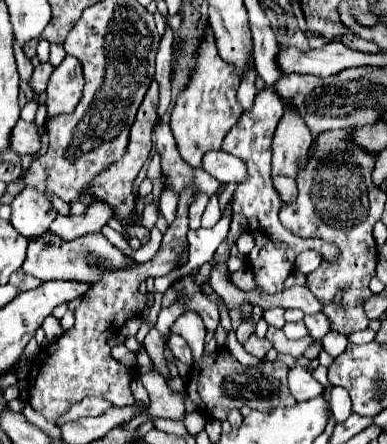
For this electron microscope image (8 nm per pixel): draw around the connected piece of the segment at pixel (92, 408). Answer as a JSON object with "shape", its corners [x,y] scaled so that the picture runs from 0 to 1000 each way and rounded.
{"shape":[[[245,894],[214,899],[214,903],[194,908],[183,921],[173,921],[173,926],[142,948],[142,957],[158,962],[158,957],[173,953],[173,948],[194,948],[194,944],[209,944],[209,939],[261,935],[266,926],[276,926],[276,917],[287,917],[287,908],[276,908],[271,899],[245,899]]]}

